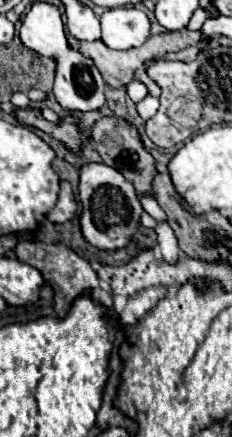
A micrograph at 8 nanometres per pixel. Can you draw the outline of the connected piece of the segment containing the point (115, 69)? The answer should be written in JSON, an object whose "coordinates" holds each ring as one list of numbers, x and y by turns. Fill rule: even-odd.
{"coordinates":[[69,36,69,44,79,50,85,58,91,58,101,72,103,80,111,88,125,88,133,74,143,62,159,58,159,36,149,36,149,40,133,50,109,50,101,40,97,42,81,42]]}

